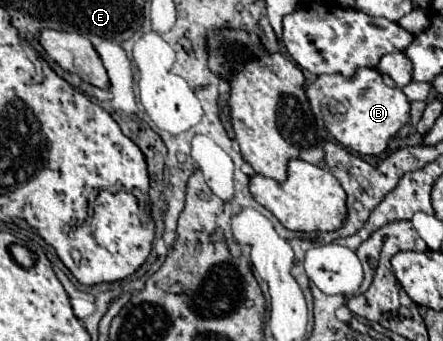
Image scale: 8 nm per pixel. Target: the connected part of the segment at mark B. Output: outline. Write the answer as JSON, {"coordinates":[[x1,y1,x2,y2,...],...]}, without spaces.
{"coordinates":[[358,68,352,78,340,74,318,76,306,88,312,110,318,110,326,130,338,144,354,154,378,156,386,150,388,140,410,120,410,104,400,88,384,84,382,76,374,68]]}

